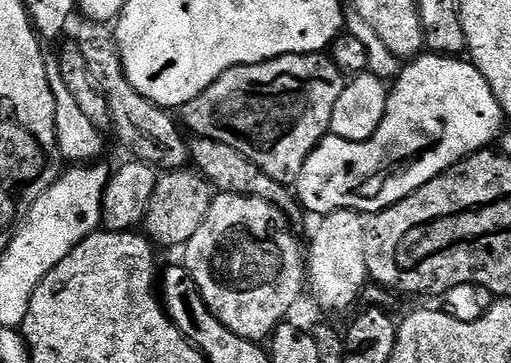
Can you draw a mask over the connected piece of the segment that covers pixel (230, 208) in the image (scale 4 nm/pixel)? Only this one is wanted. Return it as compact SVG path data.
M219 192L212 199L209 214L205 222L193 234L191 241L185 245L187 260L185 266L201 290L207 308L233 334L246 340L263 342L275 331L278 324L284 323L291 312L291 307L305 292L305 252L299 249L299 240L291 233L288 213L276 204L265 202L256 196L242 196L236 192Z

